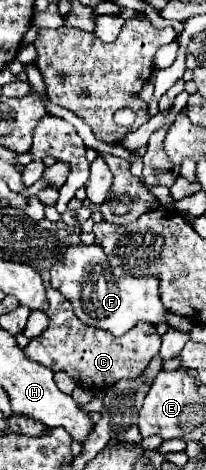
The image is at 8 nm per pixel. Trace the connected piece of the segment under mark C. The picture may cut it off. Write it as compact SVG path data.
M47 289L47 299L49 327L39 337L31 339L23 353L33 361L43 363L51 371L67 371L67 375L73 377L85 389L105 391L121 379L139 379L149 361L159 353L161 335L151 323L141 321L125 335L113 337L107 331L81 323L73 313L71 303L57 289Z

